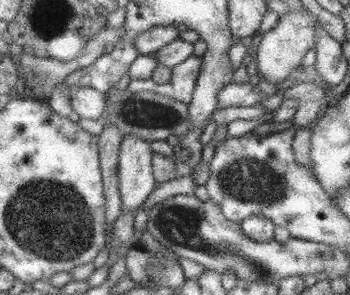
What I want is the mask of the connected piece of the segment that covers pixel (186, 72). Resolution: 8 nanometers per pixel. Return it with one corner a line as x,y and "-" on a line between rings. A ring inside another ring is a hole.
190,56
185,62
172,68
172,79
166,84
157,84
151,79
147,81
132,79
127,89
133,93
155,92
191,105
193,93
196,92
196,87
200,80
204,56

